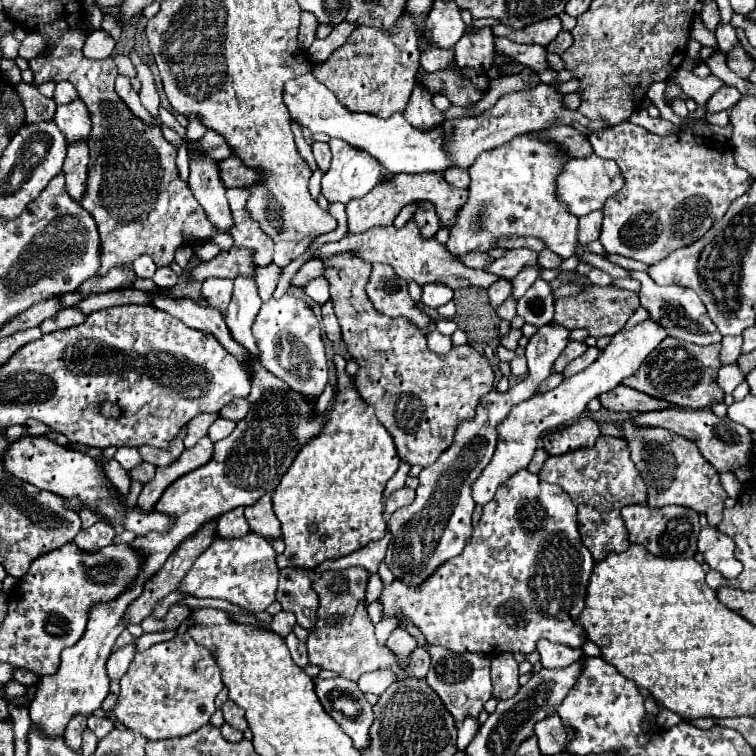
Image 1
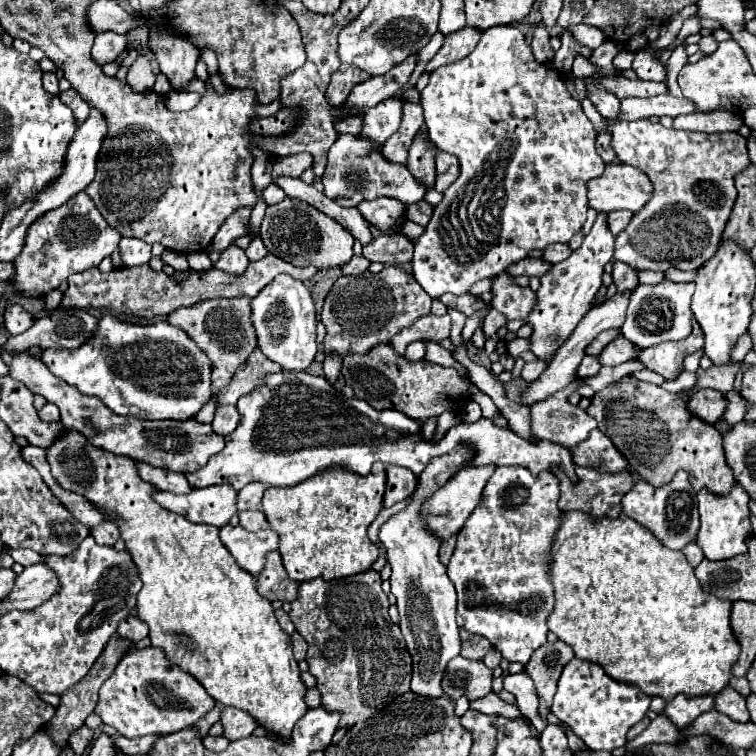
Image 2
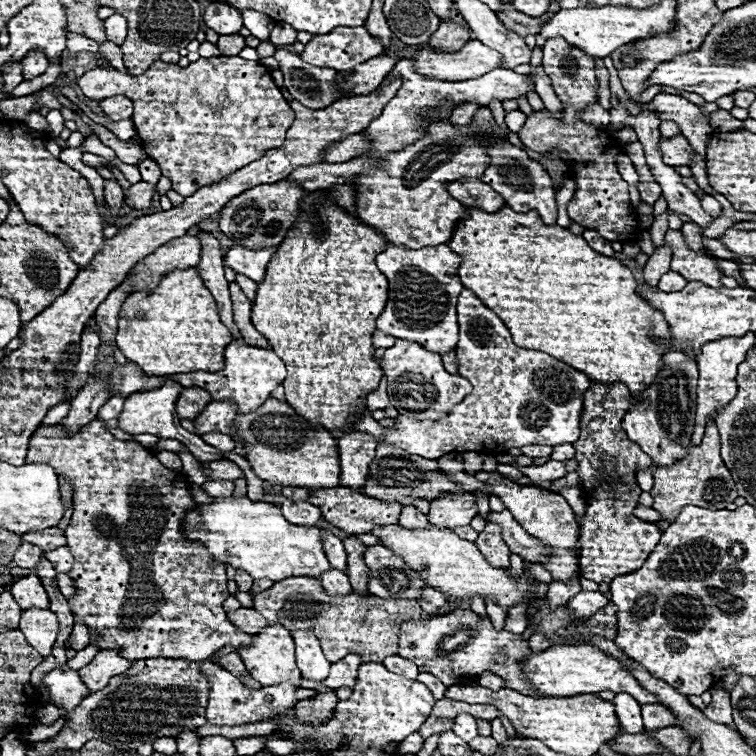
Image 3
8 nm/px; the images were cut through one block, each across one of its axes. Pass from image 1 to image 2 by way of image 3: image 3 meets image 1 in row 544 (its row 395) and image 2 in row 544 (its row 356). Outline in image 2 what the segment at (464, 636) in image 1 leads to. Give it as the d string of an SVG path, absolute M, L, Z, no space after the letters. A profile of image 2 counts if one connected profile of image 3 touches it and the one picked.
M500 466L488 480L482 494L482 502L476 506L472 516L462 526L454 554L448 562L448 578L454 582L458 592L458 628L488 638L490 644L496 650L500 650L508 662L518 662L522 666L526 666L530 656L542 644L546 644L546 620L554 610L554 584L550 580L550 548L554 542L554 534L562 524L562 512L558 510L558 484L560 480L548 470L534 476L530 470L522 466Z

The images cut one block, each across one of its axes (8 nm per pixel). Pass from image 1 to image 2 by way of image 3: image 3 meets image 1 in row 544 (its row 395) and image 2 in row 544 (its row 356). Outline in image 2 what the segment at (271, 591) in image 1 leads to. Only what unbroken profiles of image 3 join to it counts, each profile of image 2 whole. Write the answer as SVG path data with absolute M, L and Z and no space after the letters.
M226 524L220 528L220 540L236 558L238 566L252 576L258 576L264 570L268 554L278 550L278 534L272 528L248 532L240 524Z

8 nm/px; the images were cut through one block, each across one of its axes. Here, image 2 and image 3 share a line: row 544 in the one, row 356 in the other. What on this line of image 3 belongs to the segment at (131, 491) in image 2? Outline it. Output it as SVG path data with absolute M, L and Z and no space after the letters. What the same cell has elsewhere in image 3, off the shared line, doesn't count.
M196 268L186 270L174 270L166 274L156 290L150 292L136 292L128 296L128 300L120 308L120 320L118 320L118 332L116 342L122 350L122 354L138 364L146 374L164 376L164 374L186 374L186 372L218 372L222 368L222 348L230 344L234 338L230 330L220 322L218 308L214 298L210 296L208 288L204 286L200 274Z

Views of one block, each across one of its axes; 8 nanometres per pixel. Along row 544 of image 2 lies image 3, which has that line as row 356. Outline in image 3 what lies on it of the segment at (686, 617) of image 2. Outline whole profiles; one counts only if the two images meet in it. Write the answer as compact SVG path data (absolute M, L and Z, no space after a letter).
M504 206L498 212L488 214L472 208L470 216L456 224L450 248L462 256L458 276L464 288L472 288L478 298L502 318L512 332L514 344L520 348L546 352L552 358L584 372L594 382L606 386L622 382L636 400L640 400L640 394L664 368L662 356L666 356L672 348L654 342L654 338L670 338L670 328L662 312L656 312L654 306L636 296L638 284L628 266L616 258L594 252L582 236L572 234L568 228L542 224L534 210L518 214Z

